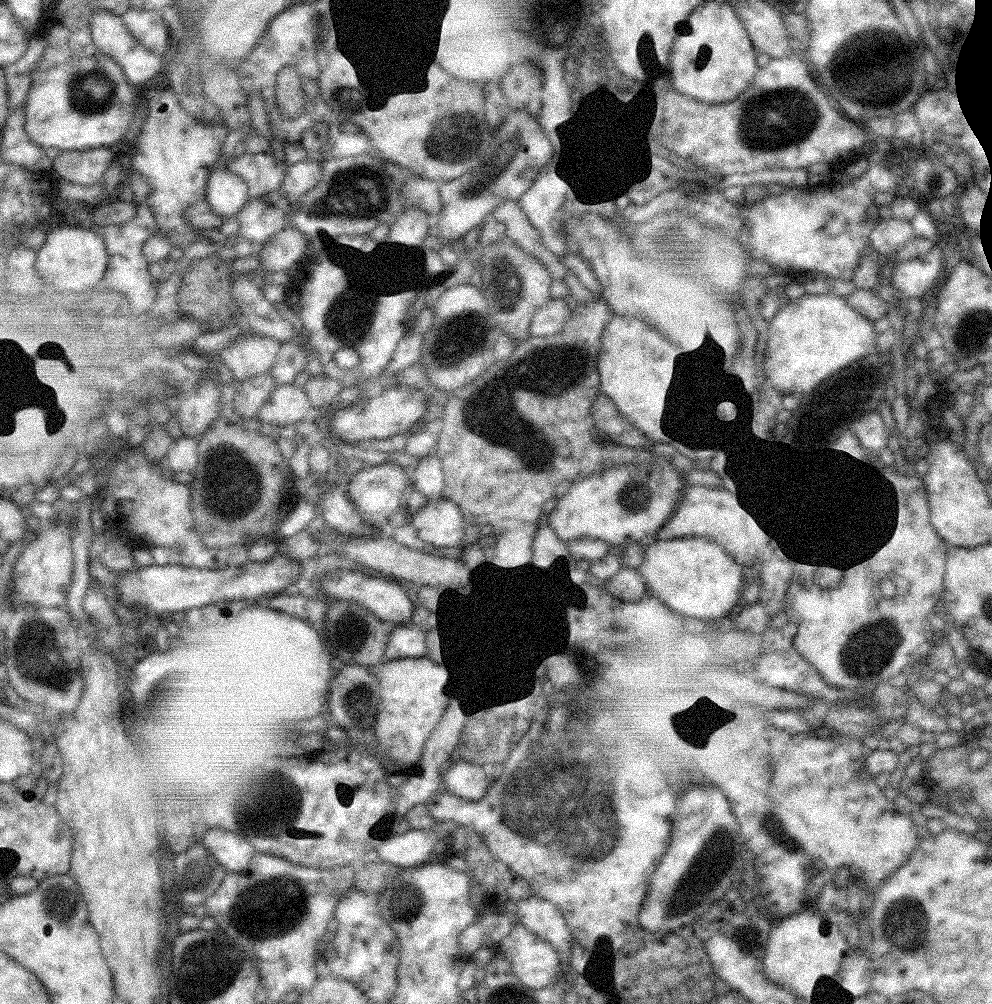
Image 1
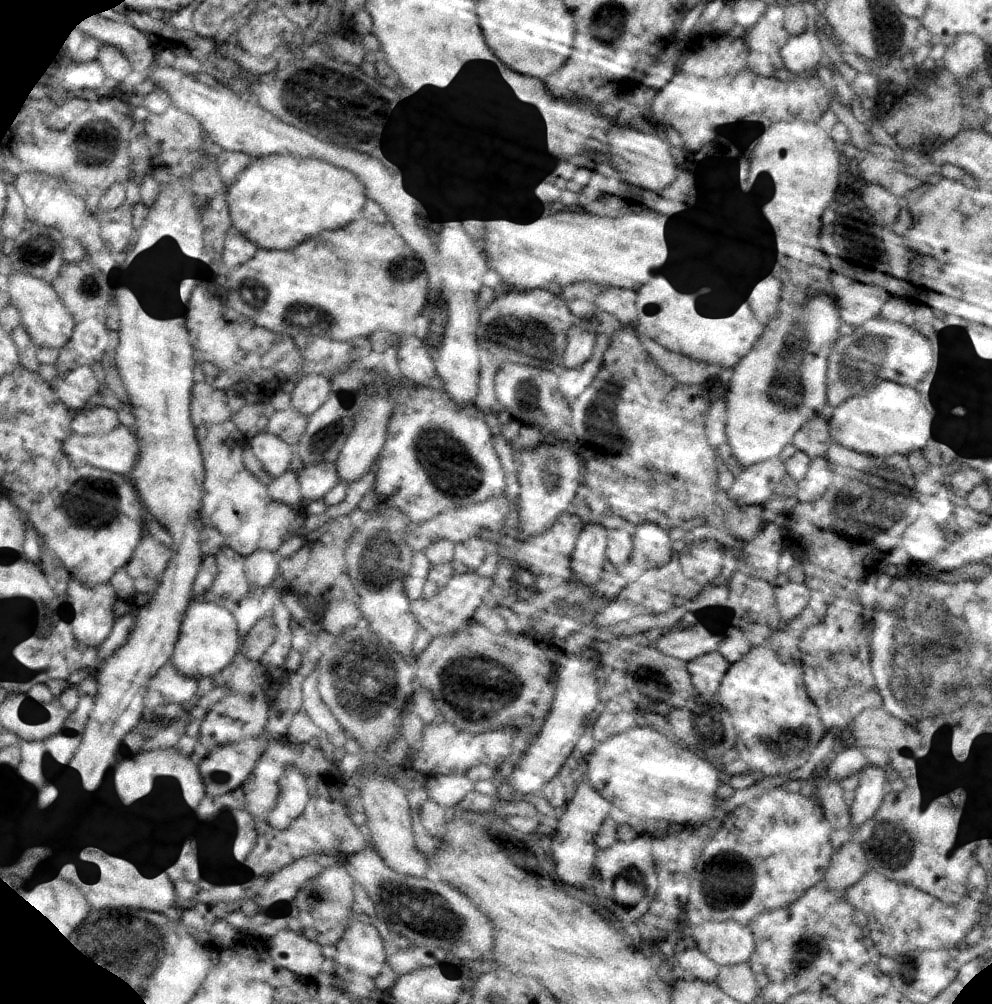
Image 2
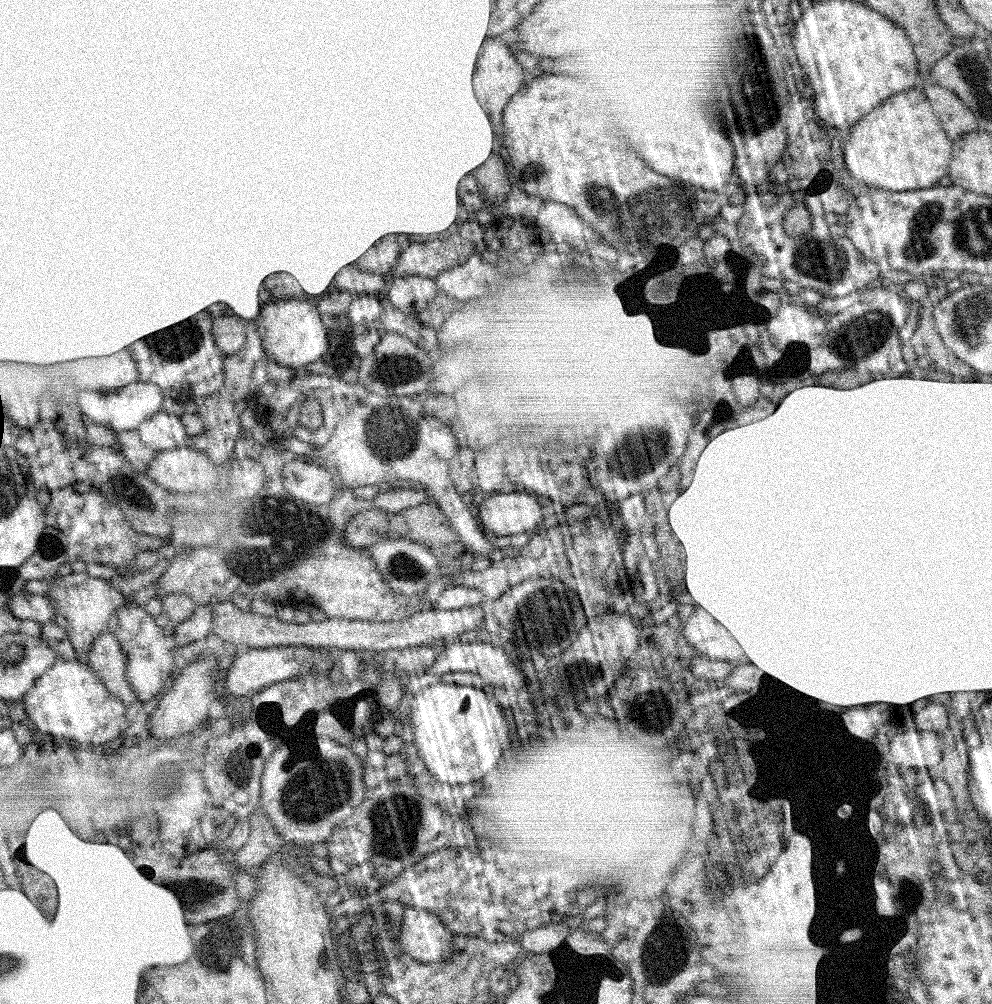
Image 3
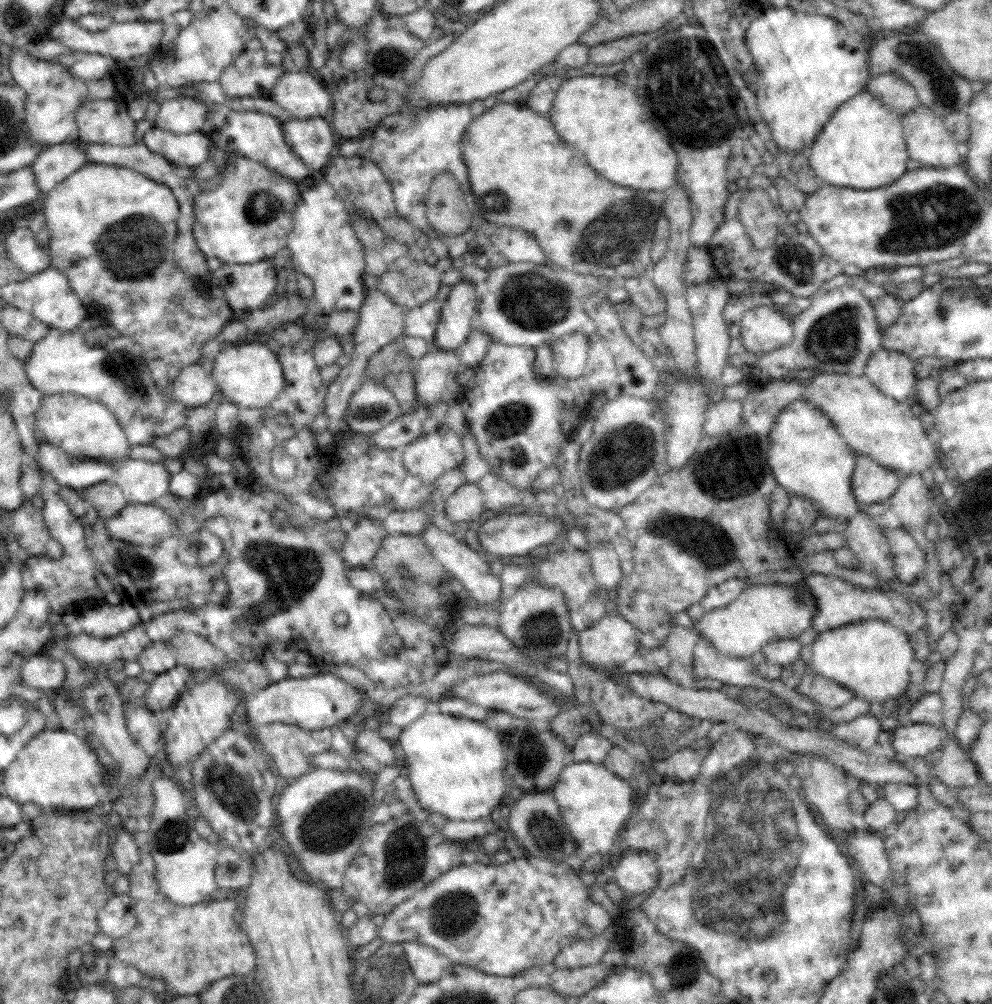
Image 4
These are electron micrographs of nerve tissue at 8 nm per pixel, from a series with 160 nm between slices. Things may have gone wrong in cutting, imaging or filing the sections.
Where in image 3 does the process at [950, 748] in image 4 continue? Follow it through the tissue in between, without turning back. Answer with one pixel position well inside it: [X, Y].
[936, 796]

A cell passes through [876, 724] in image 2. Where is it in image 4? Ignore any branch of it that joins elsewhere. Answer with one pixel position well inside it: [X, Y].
[636, 872]

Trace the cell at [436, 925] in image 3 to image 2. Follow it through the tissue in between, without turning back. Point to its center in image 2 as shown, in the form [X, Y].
[725, 943]

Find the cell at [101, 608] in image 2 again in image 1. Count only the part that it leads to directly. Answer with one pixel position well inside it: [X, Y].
[15, 149]

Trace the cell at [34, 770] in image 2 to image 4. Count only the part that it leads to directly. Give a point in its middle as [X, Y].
[117, 375]

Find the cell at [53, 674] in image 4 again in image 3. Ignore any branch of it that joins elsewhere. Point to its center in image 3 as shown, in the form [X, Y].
[37, 609]

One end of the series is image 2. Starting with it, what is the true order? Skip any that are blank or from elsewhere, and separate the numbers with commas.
2, 1, 4, 3

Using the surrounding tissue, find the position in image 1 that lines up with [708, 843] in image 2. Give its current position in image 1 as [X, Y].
[278, 762]

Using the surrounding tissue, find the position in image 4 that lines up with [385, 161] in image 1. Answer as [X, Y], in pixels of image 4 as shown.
[549, 265]

